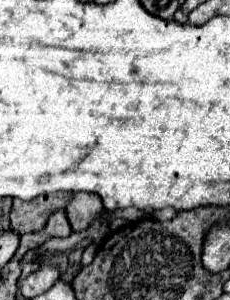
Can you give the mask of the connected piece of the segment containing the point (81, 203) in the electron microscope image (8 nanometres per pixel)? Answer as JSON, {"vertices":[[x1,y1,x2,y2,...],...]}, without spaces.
{"vertices":[[73,193,71,201,65,207,67,219,71,223,73,231,83,231,89,227,89,223,97,217,97,213,103,209,103,203,93,193]]}

